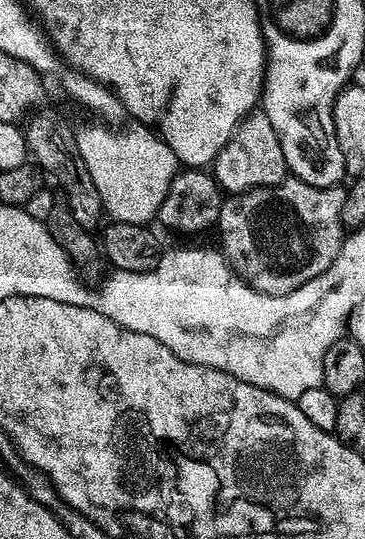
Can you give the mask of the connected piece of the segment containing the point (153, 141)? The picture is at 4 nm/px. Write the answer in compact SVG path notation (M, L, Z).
M129 124L126 130L108 130L105 126L85 126L76 131L77 147L87 172L99 188L102 211L110 219L140 226L152 223L163 204L163 196L179 169L175 152L167 148L161 135L150 127Z

